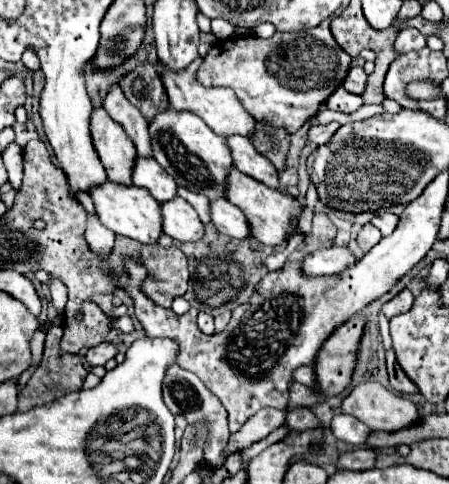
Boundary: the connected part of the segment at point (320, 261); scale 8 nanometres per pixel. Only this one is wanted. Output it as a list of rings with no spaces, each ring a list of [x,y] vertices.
[[[329,246],[307,254],[303,258],[303,270],[307,276],[327,276],[327,274],[339,274],[341,270],[345,270],[355,262],[357,258],[349,248]]]

